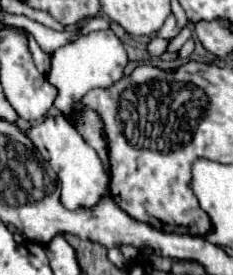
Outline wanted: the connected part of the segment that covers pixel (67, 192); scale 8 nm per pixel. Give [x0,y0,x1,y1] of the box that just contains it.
[23,115,107,211]

